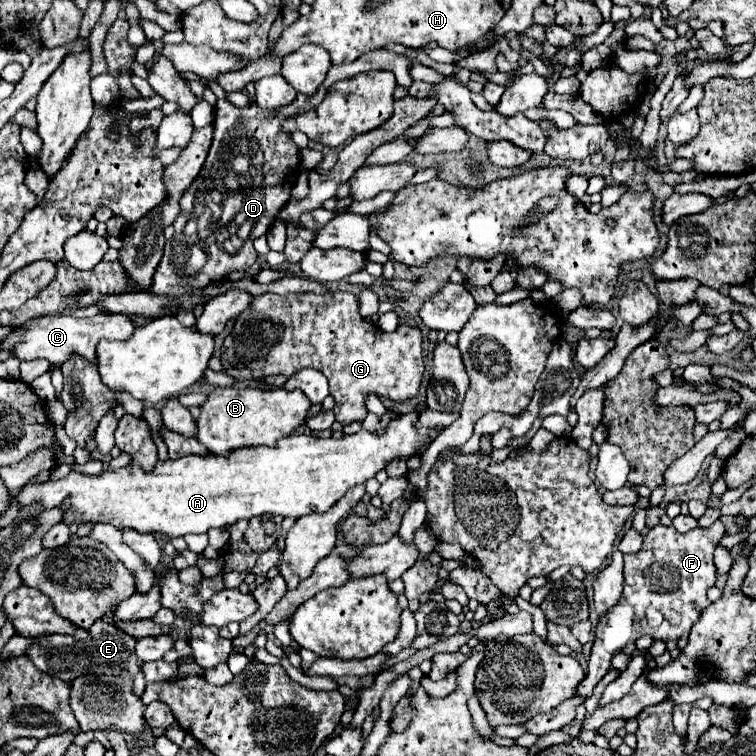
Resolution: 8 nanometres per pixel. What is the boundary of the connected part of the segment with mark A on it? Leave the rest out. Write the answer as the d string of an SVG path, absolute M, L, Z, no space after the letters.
M409 412L403 416L393 418L385 432L371 432L359 430L357 434L343 436L343 438L315 438L311 434L291 434L281 438L273 448L259 446L259 448L241 448L231 452L229 456L183 456L177 460L157 462L153 472L143 472L139 466L125 466L121 470L103 470L99 476L85 476L77 472L69 472L69 476L61 480L49 480L45 484L27 486L19 492L17 500L21 506L29 506L31 502L41 502L45 508L61 506L63 498L71 498L71 508L65 512L65 522L111 522L115 528L133 528L143 534L161 532L169 538L185 536L189 532L205 534L211 528L231 526L237 520L253 518L259 514L281 514L291 518L301 518L311 510L325 512L329 510L349 488L357 484L365 484L367 480L375 478L377 472L385 470L389 462L397 458L411 458L421 454L433 440L433 432L439 428L417 428L419 414Z

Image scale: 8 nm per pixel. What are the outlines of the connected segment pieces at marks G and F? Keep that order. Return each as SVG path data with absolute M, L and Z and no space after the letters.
M351 292L333 294L261 294L253 300L251 308L235 318L235 326L225 340L221 362L229 376L239 382L265 378L265 376L293 376L301 368L315 368L329 380L329 392L335 400L335 422L349 424L367 416L365 398L377 394L391 402L407 402L419 392L423 378L423 336L419 328L399 324L395 332L383 332L375 322L359 314L357 296Z
M717 520L709 528L695 528L691 532L677 532L671 526L655 526L645 538L643 546L635 554L625 554L625 584L617 606L613 606L605 616L601 616L595 642L591 648L589 668L585 680L577 688L577 696L591 696L595 684L611 668L611 656L619 654L625 646L635 644L643 634L655 640L679 640L687 638L691 626L699 620L701 612L711 604L707 590L717 580L717 568L713 564L713 552L725 534L725 526Z

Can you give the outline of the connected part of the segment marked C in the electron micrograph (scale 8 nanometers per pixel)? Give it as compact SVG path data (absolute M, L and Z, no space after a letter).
M97 314L97 316L91 316L91 318L45 316L45 318L37 320L37 322L27 322L25 326L27 326L27 330L25 330L23 334L21 334L19 330L15 330L15 334L13 334L11 338L7 338L7 340L1 342L1 348L3 348L3 350L13 350L15 358L19 358L19 360L45 358L45 360L49 360L51 364L63 364L63 362L69 360L69 356L73 356L73 354L85 356L85 360L93 360L93 362L97 364L95 356L97 356L97 344L99 344L99 340L103 340L103 338L105 338L105 340L129 340L129 334L137 328L137 324L135 324L131 318L123 316L123 314Z

